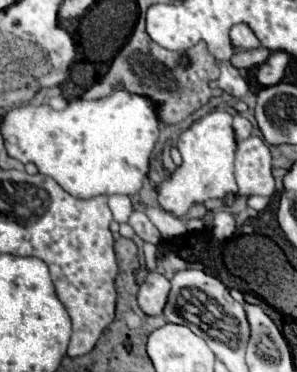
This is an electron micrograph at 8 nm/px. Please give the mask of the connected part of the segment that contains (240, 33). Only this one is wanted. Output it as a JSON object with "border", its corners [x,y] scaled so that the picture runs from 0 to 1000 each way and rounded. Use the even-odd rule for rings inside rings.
{"border":[[[795,65],[774,81],[774,108],[781,124],[822,129],[822,134],[848,134],[848,129],[875,129],[875,108],[855,91],[855,81],[835,65]]]}

